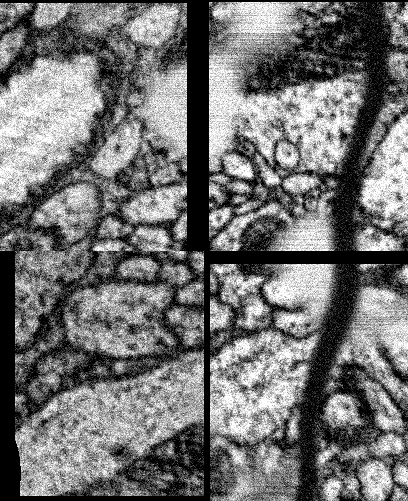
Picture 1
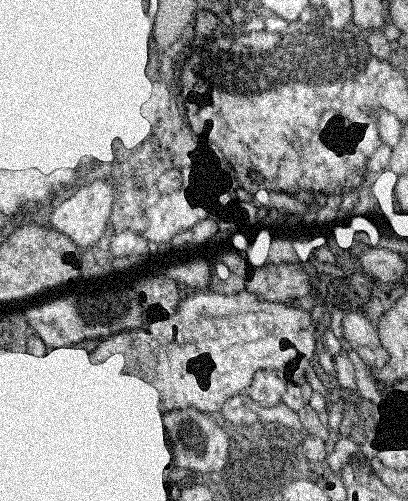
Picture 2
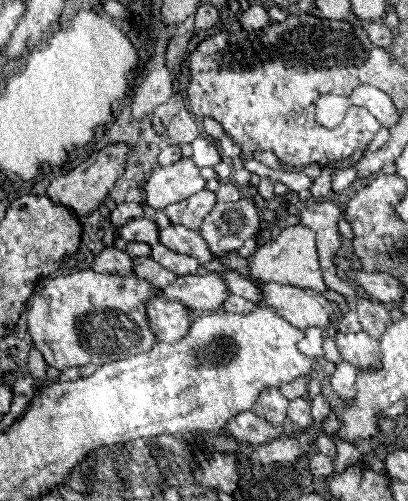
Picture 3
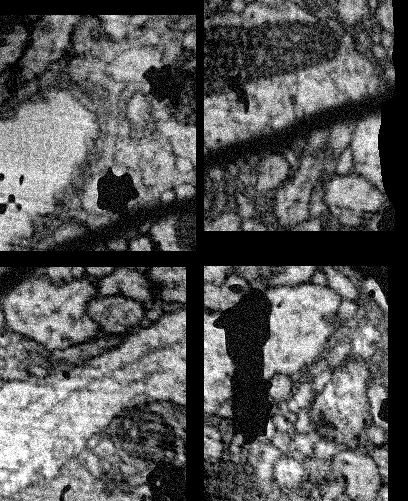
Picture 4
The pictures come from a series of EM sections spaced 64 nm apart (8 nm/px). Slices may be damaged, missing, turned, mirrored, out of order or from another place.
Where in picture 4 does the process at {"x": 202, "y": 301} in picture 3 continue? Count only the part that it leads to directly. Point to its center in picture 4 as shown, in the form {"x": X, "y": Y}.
{"x": 126, "y": 282}

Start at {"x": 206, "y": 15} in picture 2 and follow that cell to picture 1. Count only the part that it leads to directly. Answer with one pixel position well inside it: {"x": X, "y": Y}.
{"x": 223, "y": 12}

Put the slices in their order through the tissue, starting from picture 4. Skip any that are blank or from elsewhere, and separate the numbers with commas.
4, 1, 2, 3

